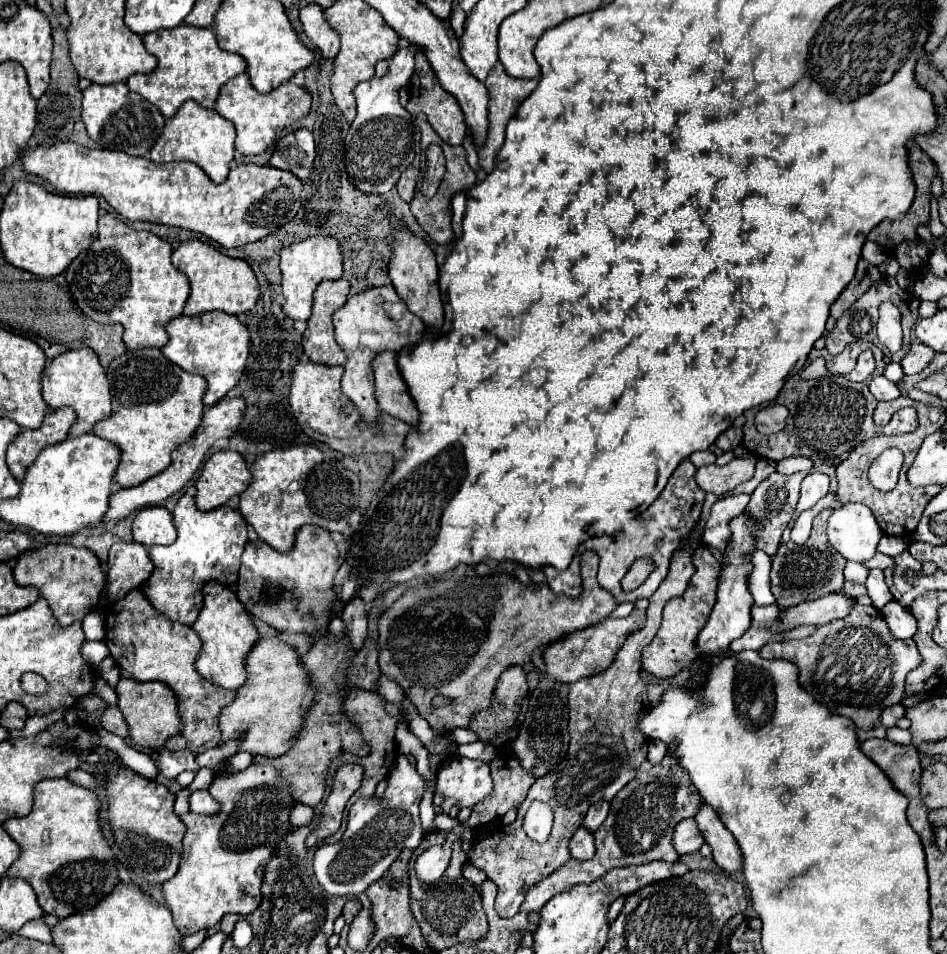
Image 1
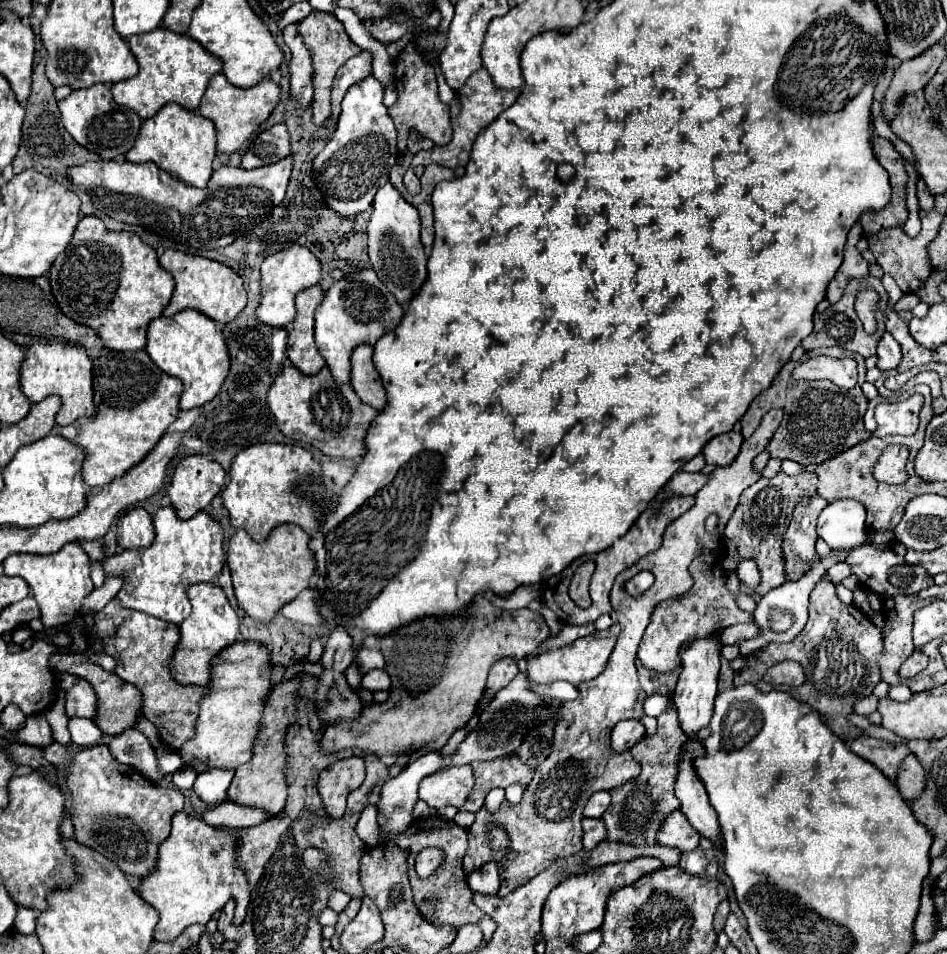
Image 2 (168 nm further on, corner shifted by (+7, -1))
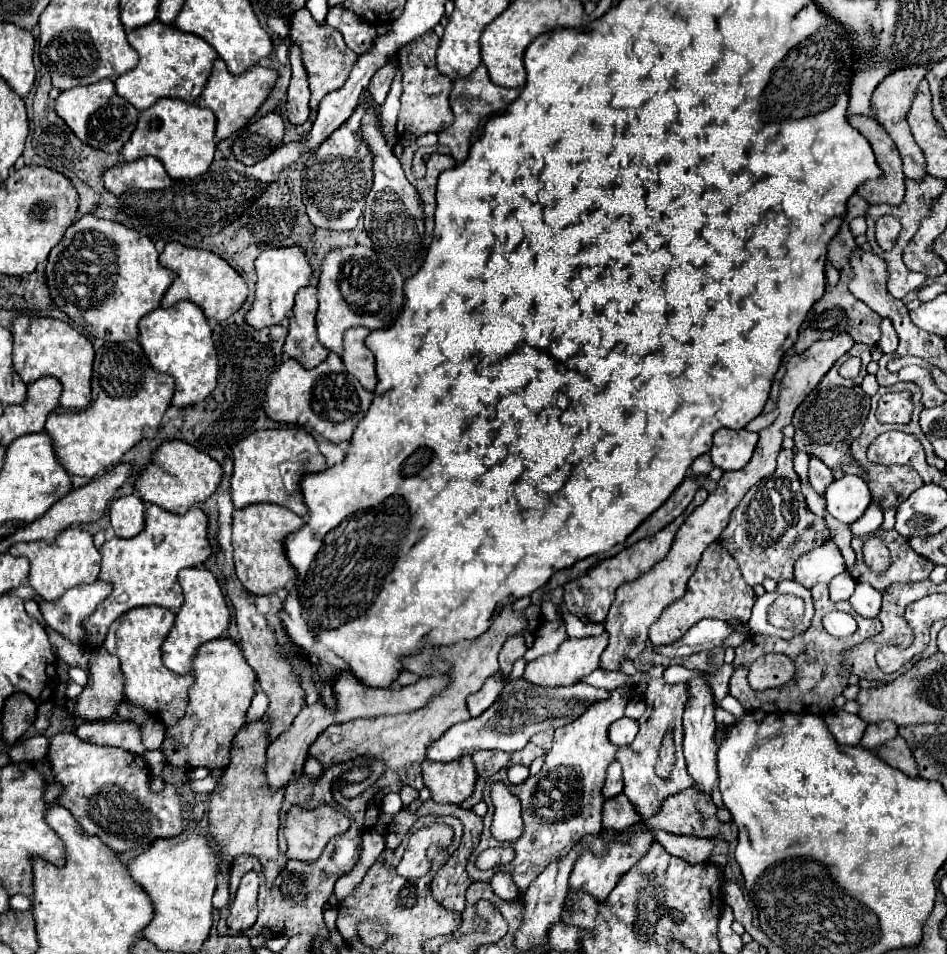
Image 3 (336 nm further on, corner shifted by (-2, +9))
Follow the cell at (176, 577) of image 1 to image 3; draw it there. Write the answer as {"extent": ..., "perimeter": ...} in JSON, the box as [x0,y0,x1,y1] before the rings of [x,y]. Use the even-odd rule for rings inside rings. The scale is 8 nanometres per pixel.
{"extent":[82,504,212,652],"perimeter":[[[146,504],[144,510],[144,530],[136,534],[134,538],[112,538],[106,540],[100,546],[100,556],[102,556],[102,570],[98,580],[110,582],[112,584],[112,594],[98,604],[94,614],[90,614],[82,626],[86,632],[86,638],[82,640],[82,646],[88,652],[98,650],[104,644],[106,632],[110,624],[120,618],[124,612],[136,608],[136,606],[162,606],[172,612],[176,612],[182,606],[182,590],[176,580],[178,572],[182,568],[190,568],[194,564],[202,564],[212,548],[206,540],[206,528],[208,528],[208,518],[206,514],[194,506],[186,514],[178,516],[172,512],[166,512],[154,504]]]}

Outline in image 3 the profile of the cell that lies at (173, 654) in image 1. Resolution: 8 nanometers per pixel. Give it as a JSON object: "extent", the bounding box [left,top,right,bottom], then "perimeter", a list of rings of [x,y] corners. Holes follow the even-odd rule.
{"extent":[104,606,194,726],"perimeter":[[[138,606],[130,612],[122,614],[106,636],[104,648],[118,656],[122,676],[124,676],[124,698],[130,704],[146,708],[152,716],[158,716],[166,726],[176,724],[178,718],[184,716],[186,710],[186,690],[194,684],[190,674],[174,674],[162,664],[162,640],[166,640],[166,632],[174,626],[174,612],[160,606]]]}

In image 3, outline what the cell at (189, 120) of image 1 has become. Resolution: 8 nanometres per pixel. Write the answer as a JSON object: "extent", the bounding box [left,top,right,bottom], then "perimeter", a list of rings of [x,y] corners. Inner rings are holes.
{"extent":[120,98,216,180],"perimeter":[[[162,98],[154,106],[140,112],[136,130],[132,132],[130,140],[122,146],[120,154],[124,162],[154,156],[164,164],[166,172],[174,180],[196,178],[204,174],[214,160],[216,150],[214,128],[216,128],[214,112],[200,108],[196,104],[186,104],[178,98]]]}

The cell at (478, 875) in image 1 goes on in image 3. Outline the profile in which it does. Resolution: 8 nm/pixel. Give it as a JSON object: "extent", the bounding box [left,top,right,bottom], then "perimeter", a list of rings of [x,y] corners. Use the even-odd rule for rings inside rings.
{"extent":[490,872,520,900],"perimeter":[[[496,872],[494,878],[490,880],[492,888],[494,888],[494,894],[500,896],[502,900],[518,900],[520,898],[520,890],[518,886],[514,884],[512,876],[508,872]]]}

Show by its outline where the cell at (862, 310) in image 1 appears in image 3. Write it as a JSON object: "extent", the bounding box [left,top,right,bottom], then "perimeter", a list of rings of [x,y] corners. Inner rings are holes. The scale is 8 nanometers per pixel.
{"extent":[794,266,880,354],"perimeter":[[[844,266],[844,268],[840,270],[840,280],[838,280],[838,284],[836,284],[836,286],[826,284],[824,296],[822,296],[822,298],[810,308],[810,312],[806,314],[806,318],[804,318],[802,326],[800,326],[800,336],[798,336],[796,344],[794,344],[794,350],[796,350],[798,354],[804,352],[806,348],[810,348],[810,344],[814,344],[816,340],[828,340],[828,338],[832,338],[832,336],[838,334],[838,332],[850,332],[852,338],[854,338],[854,342],[864,342],[864,344],[876,346],[878,336],[880,336],[880,328],[878,328],[880,316],[878,316],[874,310],[870,310],[864,302],[860,302],[858,298],[854,298],[854,296],[850,294],[850,290],[848,290],[850,276],[852,276],[850,266]]]}

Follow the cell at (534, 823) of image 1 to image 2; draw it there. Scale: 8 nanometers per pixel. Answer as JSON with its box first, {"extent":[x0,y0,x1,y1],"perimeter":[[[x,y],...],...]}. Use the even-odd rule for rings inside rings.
{"extent":[463,754,533,812],"perimeter":[[[507,754],[507,756],[495,758],[487,766],[485,766],[485,762],[473,762],[471,766],[475,772],[475,786],[463,806],[463,810],[469,810],[469,812],[477,812],[479,808],[475,808],[475,806],[483,806],[485,796],[493,788],[507,788],[511,784],[521,784],[523,788],[527,788],[527,784],[533,778],[533,770],[529,766],[525,766],[517,758],[517,754]]]}

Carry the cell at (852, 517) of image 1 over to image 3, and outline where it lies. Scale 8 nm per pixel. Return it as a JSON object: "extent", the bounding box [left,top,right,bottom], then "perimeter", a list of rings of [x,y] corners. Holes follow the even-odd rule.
{"extent":[824,474,872,524],"perimeter":[[[846,474],[834,480],[826,488],[824,496],[826,496],[826,510],[844,524],[852,524],[854,520],[858,520],[872,502],[868,484],[854,474]]]}

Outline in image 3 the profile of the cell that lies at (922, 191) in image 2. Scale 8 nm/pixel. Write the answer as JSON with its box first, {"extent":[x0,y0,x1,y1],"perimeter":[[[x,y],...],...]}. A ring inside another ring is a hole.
{"extent":[872,66,928,180],"perimeter":[[[918,66],[918,68],[902,68],[898,72],[892,72],[890,76],[886,76],[886,80],[882,80],[882,84],[876,86],[874,94],[872,94],[872,118],[888,132],[888,136],[894,140],[900,158],[902,158],[902,170],[906,178],[914,178],[920,180],[922,176],[926,176],[926,168],[924,168],[924,156],[922,150],[918,148],[918,144],[912,138],[912,132],[906,124],[906,112],[910,108],[910,100],[912,94],[916,90],[916,86],[922,82],[924,72],[928,72],[926,66]]]}

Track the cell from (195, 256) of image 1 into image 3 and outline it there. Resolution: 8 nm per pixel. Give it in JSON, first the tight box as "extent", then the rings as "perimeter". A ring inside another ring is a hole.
{"extent":[158,242,248,322],"perimeter":[[[168,242],[158,260],[162,266],[166,266],[168,270],[174,272],[174,282],[162,296],[162,302],[160,302],[162,308],[170,308],[180,300],[190,300],[190,302],[198,304],[198,308],[202,308],[206,318],[222,322],[222,320],[230,318],[248,296],[248,286],[242,280],[242,276],[214,252],[188,248],[178,242]]]}

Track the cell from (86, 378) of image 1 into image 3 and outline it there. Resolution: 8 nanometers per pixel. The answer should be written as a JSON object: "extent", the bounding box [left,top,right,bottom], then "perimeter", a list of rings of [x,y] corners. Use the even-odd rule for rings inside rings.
{"extent":[12,314,94,408],"perimeter":[[[22,314],[12,320],[12,338],[14,338],[14,350],[12,350],[12,362],[16,374],[22,378],[24,384],[32,384],[40,376],[54,376],[62,384],[60,404],[64,408],[86,408],[92,400],[90,396],[90,376],[92,376],[92,360],[94,360],[94,348],[92,342],[76,332],[72,326],[68,326],[62,320],[44,318],[44,316],[30,316]]]}

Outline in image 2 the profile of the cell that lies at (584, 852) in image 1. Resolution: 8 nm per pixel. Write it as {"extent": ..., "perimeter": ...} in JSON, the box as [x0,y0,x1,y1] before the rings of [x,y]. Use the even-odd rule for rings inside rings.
{"extent":[583,818,605,850],"perimeter":[[[585,818],[583,820],[583,850],[593,850],[601,840],[605,838],[605,826],[601,820],[591,820]]]}

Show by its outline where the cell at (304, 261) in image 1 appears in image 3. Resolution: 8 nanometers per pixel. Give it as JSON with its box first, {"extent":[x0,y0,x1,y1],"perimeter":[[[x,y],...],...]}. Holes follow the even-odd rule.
{"extent":[246,246,312,330],"perimeter":[[[298,246],[268,248],[256,258],[254,266],[256,266],[258,280],[256,280],[252,308],[246,314],[246,324],[252,326],[254,330],[260,330],[266,326],[276,326],[276,324],[280,324],[282,318],[290,316],[292,306],[294,306],[294,296],[300,288],[308,286],[308,282],[312,278],[312,268],[304,256],[304,252]]]}

